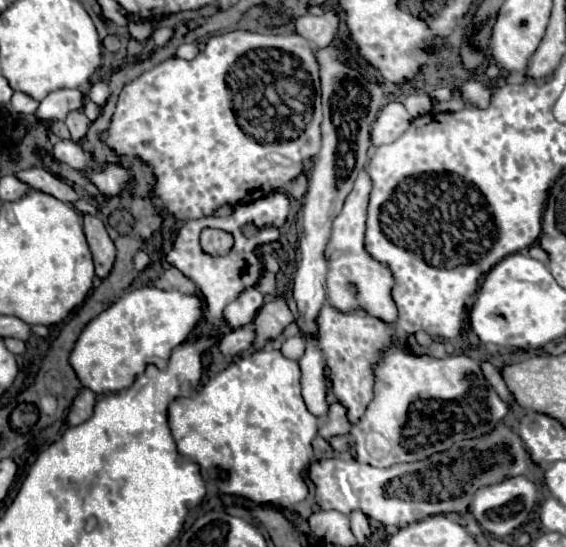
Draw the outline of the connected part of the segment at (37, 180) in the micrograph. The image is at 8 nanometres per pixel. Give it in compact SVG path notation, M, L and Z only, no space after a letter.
M32 169L32 171L22 171L20 175L16 175L20 181L28 183L32 189L38 189L42 193L54 195L56 199L74 205L80 213L88 213L88 215L98 215L96 205L88 203L86 199L82 199L66 181L62 181L58 175L54 175L48 169Z

